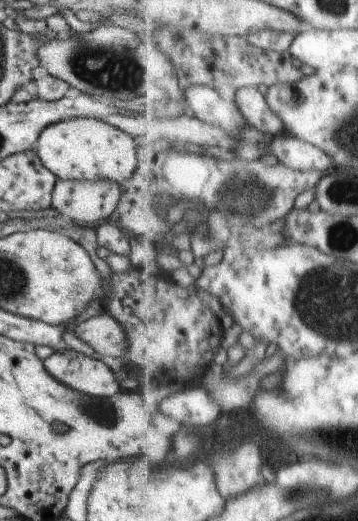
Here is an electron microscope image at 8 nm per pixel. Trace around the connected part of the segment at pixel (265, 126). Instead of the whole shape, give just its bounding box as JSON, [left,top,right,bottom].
[234,87,285,137]

